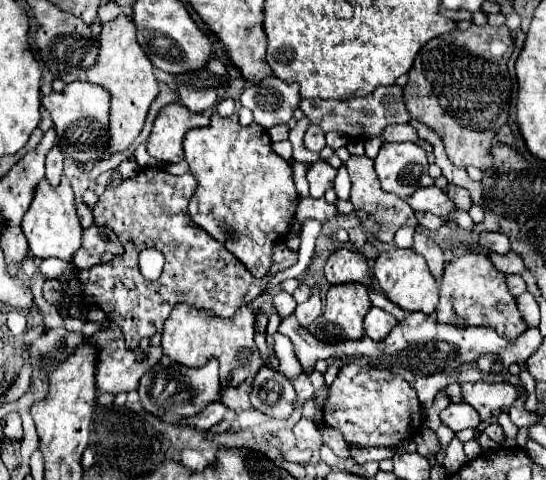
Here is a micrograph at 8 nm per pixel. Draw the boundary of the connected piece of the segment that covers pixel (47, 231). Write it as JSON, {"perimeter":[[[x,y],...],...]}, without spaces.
{"perimeter":[[[66,176],[60,180],[58,188],[52,188],[46,178],[36,186],[32,206],[22,220],[22,232],[26,234],[28,246],[36,258],[46,260],[46,258],[54,256],[64,262],[72,262],[72,256],[82,246],[84,230],[82,230],[80,218],[76,214],[76,198],[74,198],[74,192],[72,192]]]}

